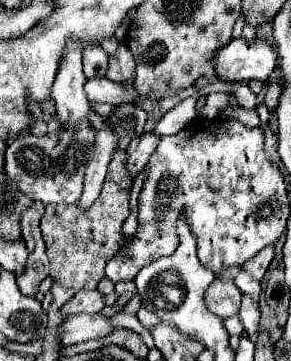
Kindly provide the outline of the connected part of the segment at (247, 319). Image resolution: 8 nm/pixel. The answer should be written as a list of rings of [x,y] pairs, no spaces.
[[[243,295],[243,301],[241,301],[241,309],[239,309],[239,317],[245,325],[245,331],[249,335],[253,335],[257,331],[257,325],[259,325],[259,303],[253,301],[251,297]]]

